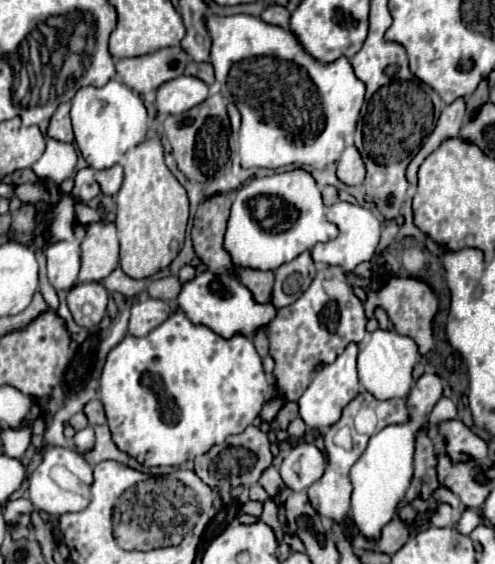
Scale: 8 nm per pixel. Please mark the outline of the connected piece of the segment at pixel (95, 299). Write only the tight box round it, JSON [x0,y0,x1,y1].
[67,283,109,327]

